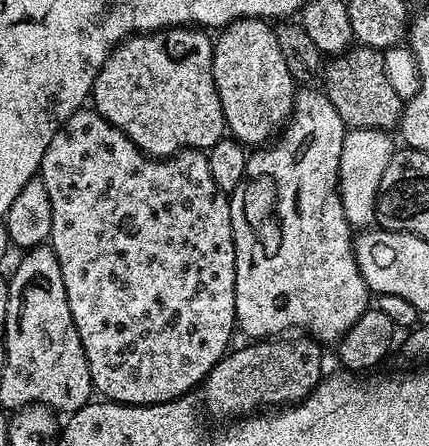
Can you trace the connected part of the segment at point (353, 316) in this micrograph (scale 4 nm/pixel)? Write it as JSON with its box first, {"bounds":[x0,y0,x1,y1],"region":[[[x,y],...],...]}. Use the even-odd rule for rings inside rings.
{"bounds":[229,87,372,343],"region":[[[302,87],[295,92],[294,109],[290,114],[288,124],[283,128],[280,136],[273,143],[265,147],[258,147],[247,156],[244,167],[244,179],[234,192],[229,194],[230,218],[234,232],[234,290],[236,291],[236,311],[234,319],[239,330],[247,333],[250,339],[274,339],[279,335],[289,334],[291,331],[301,331],[319,343],[337,343],[339,339],[364,315],[364,311],[371,304],[372,294],[360,275],[360,267],[354,258],[354,242],[352,240],[352,226],[344,215],[342,200],[338,194],[338,168],[340,167],[340,147],[344,147],[347,135],[346,124],[336,115],[336,107],[326,98],[325,92],[318,93],[314,87]]]}

